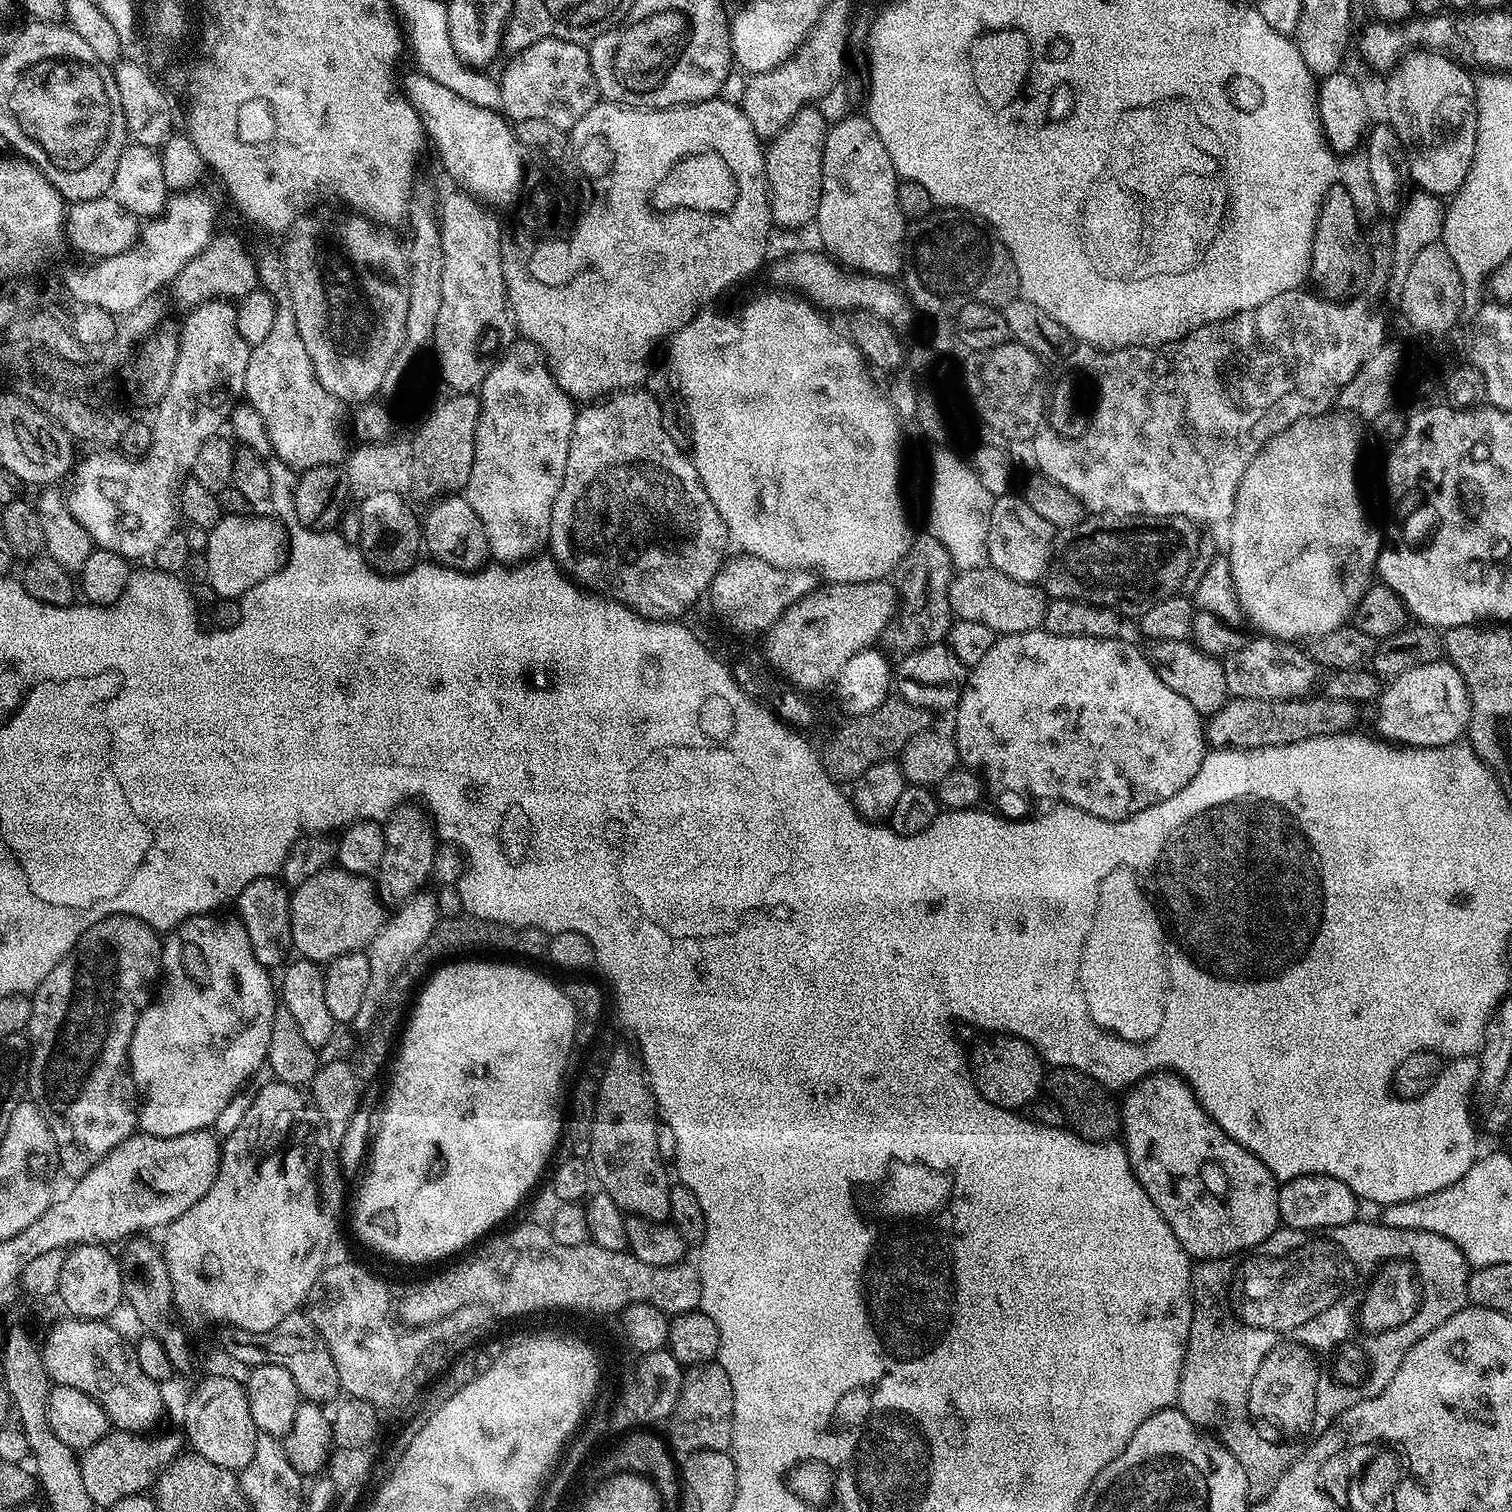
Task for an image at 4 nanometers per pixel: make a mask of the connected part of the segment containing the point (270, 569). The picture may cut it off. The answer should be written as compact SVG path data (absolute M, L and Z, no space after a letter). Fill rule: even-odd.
M221 515L220 521L207 533L208 549L204 552L204 560L208 563L208 584L217 592L217 597L239 598L248 592L258 582L270 578L284 565L288 556L288 542L286 532L281 529L268 516L228 516Z

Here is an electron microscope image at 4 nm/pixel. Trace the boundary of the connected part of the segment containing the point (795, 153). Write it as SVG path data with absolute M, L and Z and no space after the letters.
M809 106L786 125L777 136L771 137L767 145L764 158L764 174L770 197L770 207L773 221L784 228L804 228L813 223L816 211L820 205L820 191L822 190L822 158L824 157L824 140L828 136L829 121L824 121L824 116L819 112L819 107Z

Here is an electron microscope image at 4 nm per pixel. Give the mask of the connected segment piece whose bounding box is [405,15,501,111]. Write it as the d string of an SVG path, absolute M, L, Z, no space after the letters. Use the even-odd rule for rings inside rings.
M410 16L405 19L408 25L408 38L410 41L410 52L413 52L417 71L439 85L452 90L460 98L464 98L474 105L482 106L484 109L497 111L501 104L501 90L499 81L494 77L486 75L485 71L471 68L462 63L454 50L450 39L449 16L444 17L440 26L440 16Z

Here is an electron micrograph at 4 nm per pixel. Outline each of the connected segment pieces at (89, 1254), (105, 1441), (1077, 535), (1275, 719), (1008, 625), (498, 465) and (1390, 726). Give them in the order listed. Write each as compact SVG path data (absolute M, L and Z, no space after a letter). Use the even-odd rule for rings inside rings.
M77 1244L65 1255L55 1295L81 1320L104 1320L124 1300L120 1261L102 1244Z
M112 1430L97 1444L85 1449L79 1457L82 1482L86 1482L86 1494L90 1494L97 1509L106 1510L117 1500L143 1493L148 1482L150 1484L161 1469L181 1455L183 1448L180 1447L185 1447L186 1440L176 1432L148 1441L135 1432Z
M1085 515L1084 520L1074 527L1057 531L1046 573L1047 591L1054 600L1083 600L1086 604L1111 608L1124 618L1138 618L1150 610L1150 606L1179 593L1180 584L1187 578L1198 556L1196 547L1200 544L1200 536L1196 528L1193 521L1183 516Z
M1309 694L1299 700L1263 700L1262 698L1229 698L1206 720L1206 740L1213 749L1265 748L1293 744L1315 736L1337 736L1357 727L1354 701L1330 698L1326 694Z
M991 566L966 569L953 575L949 586L952 615L956 620L982 622L998 634L1035 632L1044 623L1048 601L1045 591L1039 588L1036 584L1018 582Z
M523 338L509 344L503 355L489 368L478 389L478 397L480 416L466 499L480 523L489 553L497 556L500 562L524 562L535 557L540 547L543 549L547 545L552 507L562 486L577 409L572 397L556 385L556 379L548 371L539 348Z
M1441 662L1418 666L1414 670L1403 672L1389 684L1392 685L1389 688L1387 685L1386 690L1381 691L1378 697L1380 713L1376 716L1377 730L1375 729L1375 731L1383 739L1395 742L1400 746L1417 746L1419 748L1440 748L1443 744L1454 744L1461 739L1468 723L1468 717L1472 714L1472 703L1468 700L1468 688L1464 684L1462 674L1458 674L1454 665ZM1416 704L1424 712L1440 712L1440 717L1436 720L1436 728L1416 728Z

